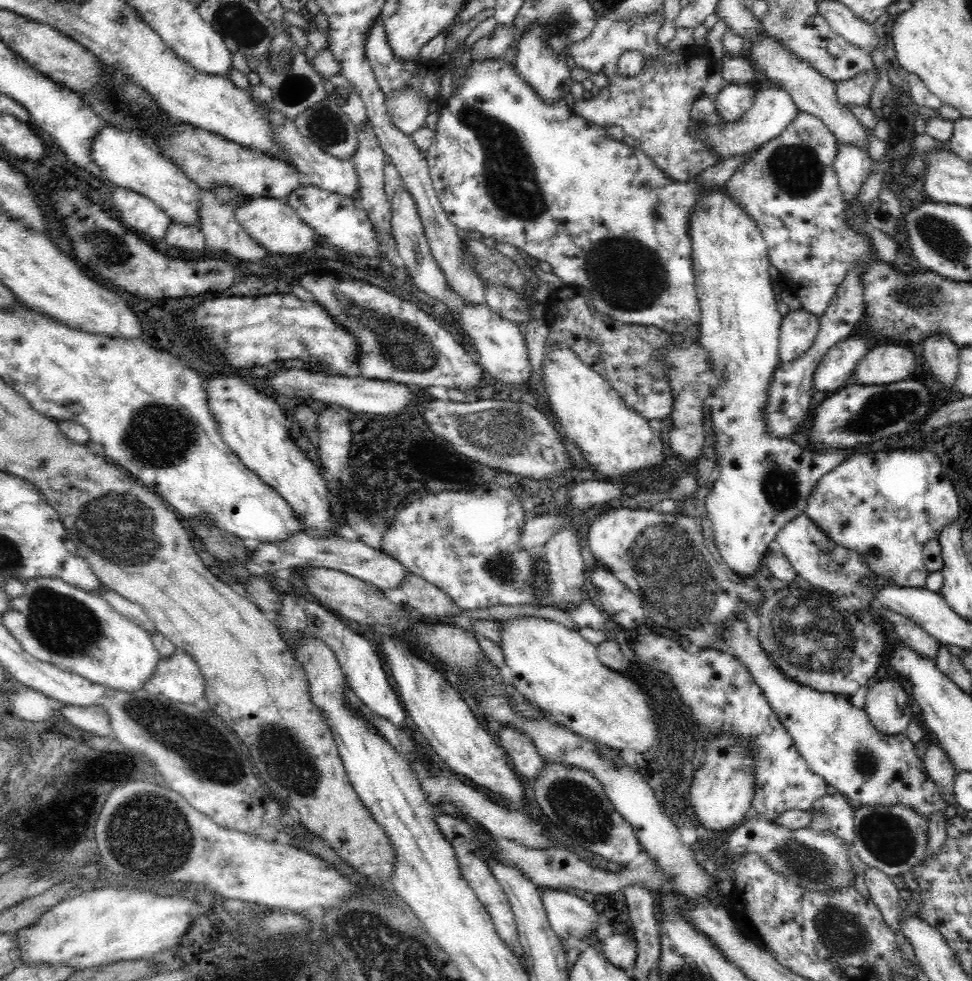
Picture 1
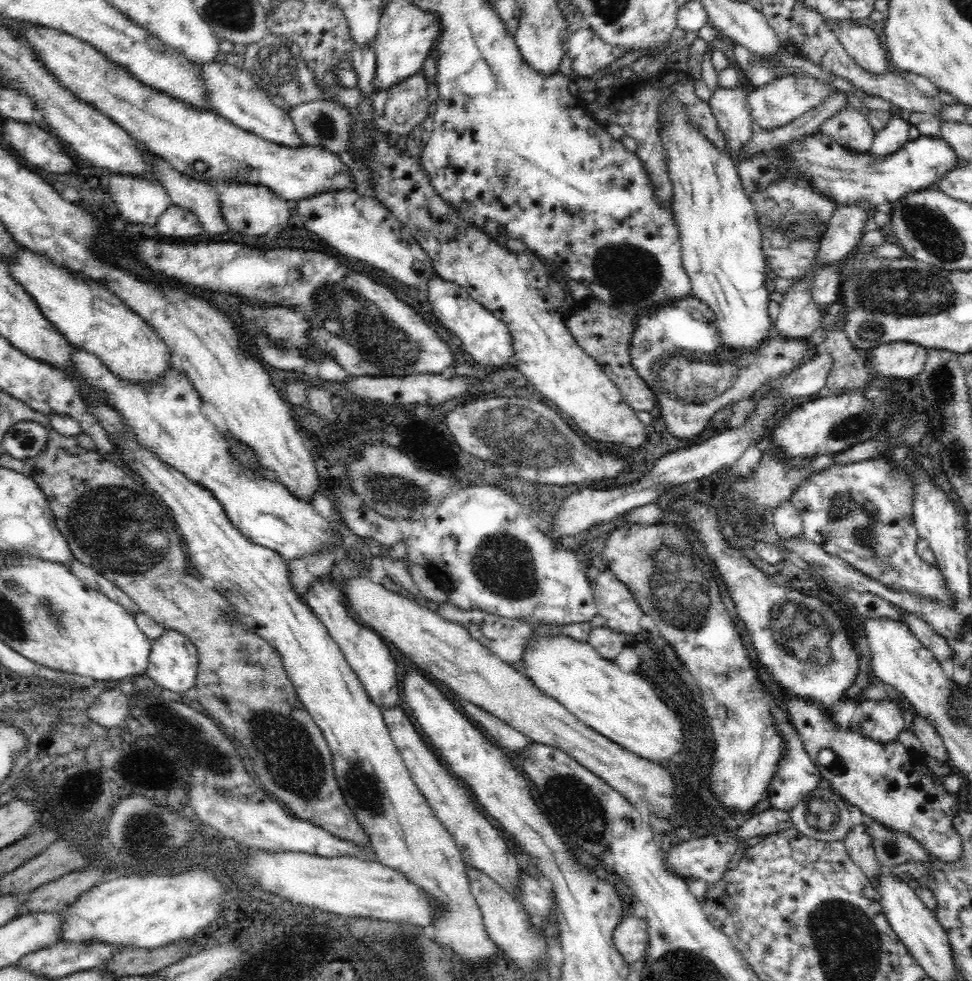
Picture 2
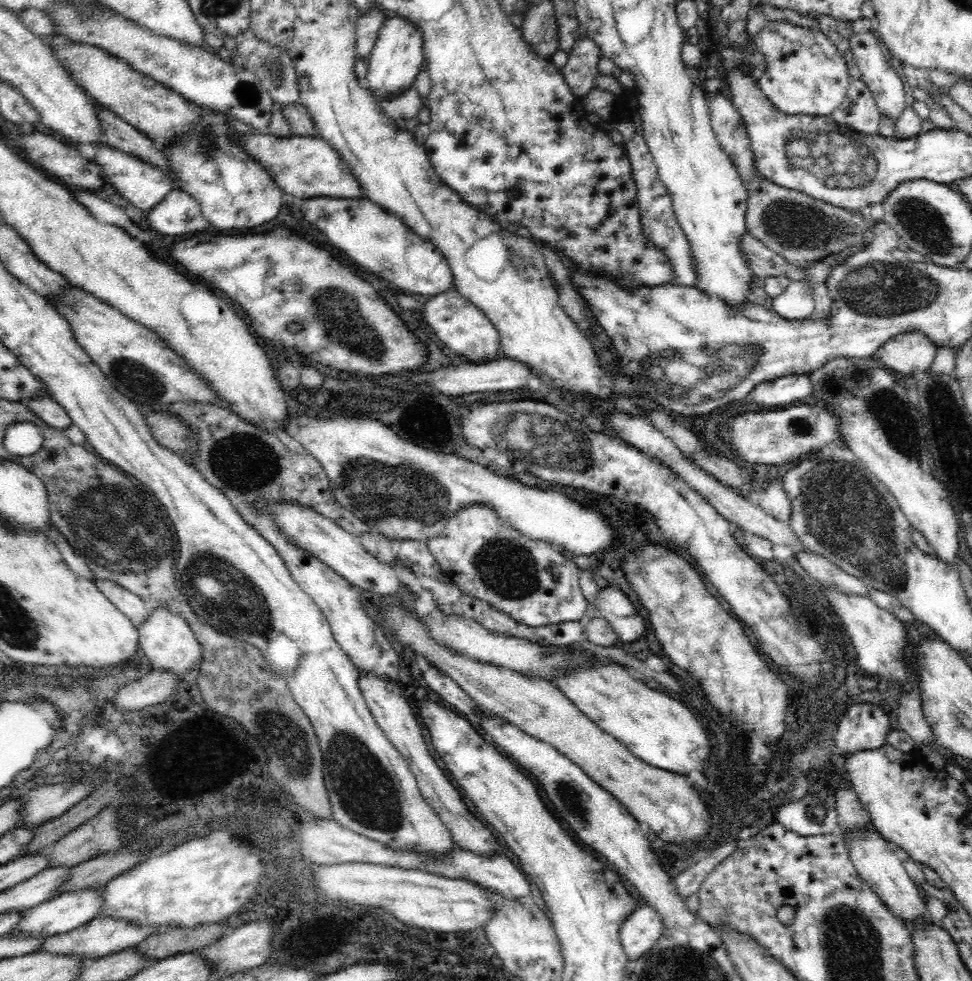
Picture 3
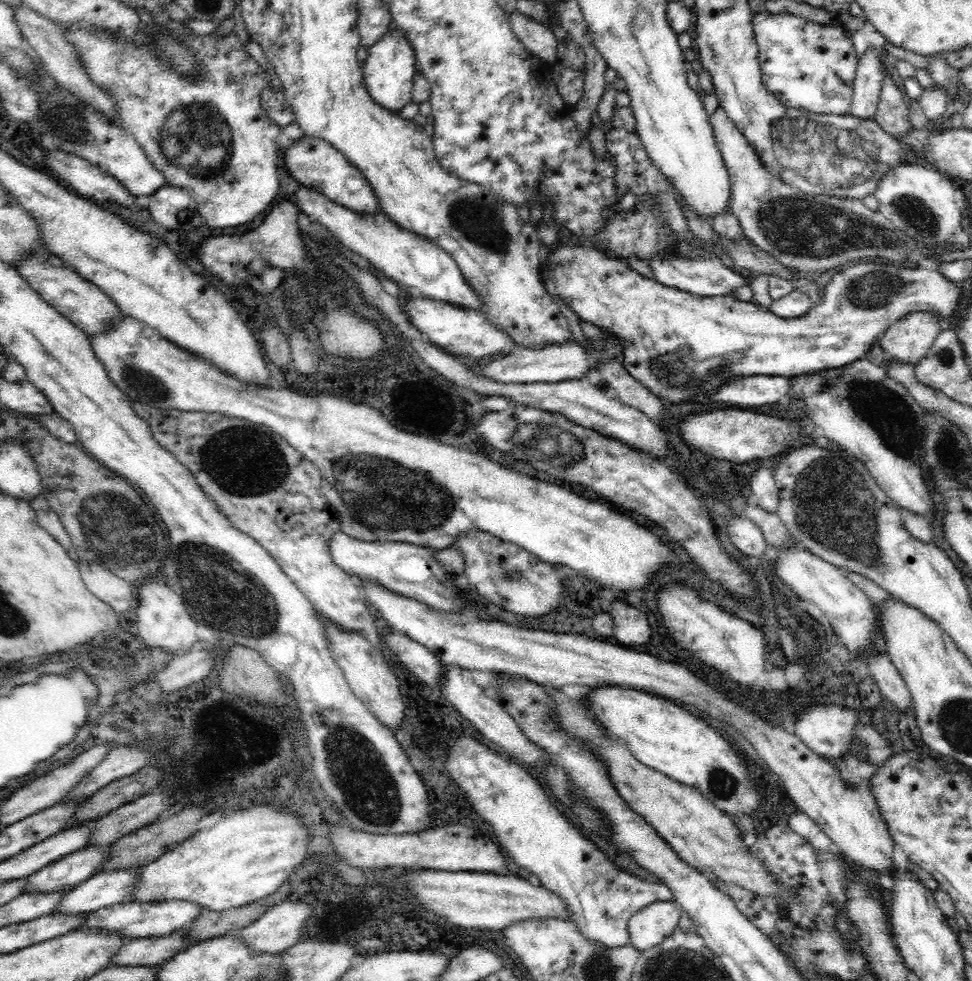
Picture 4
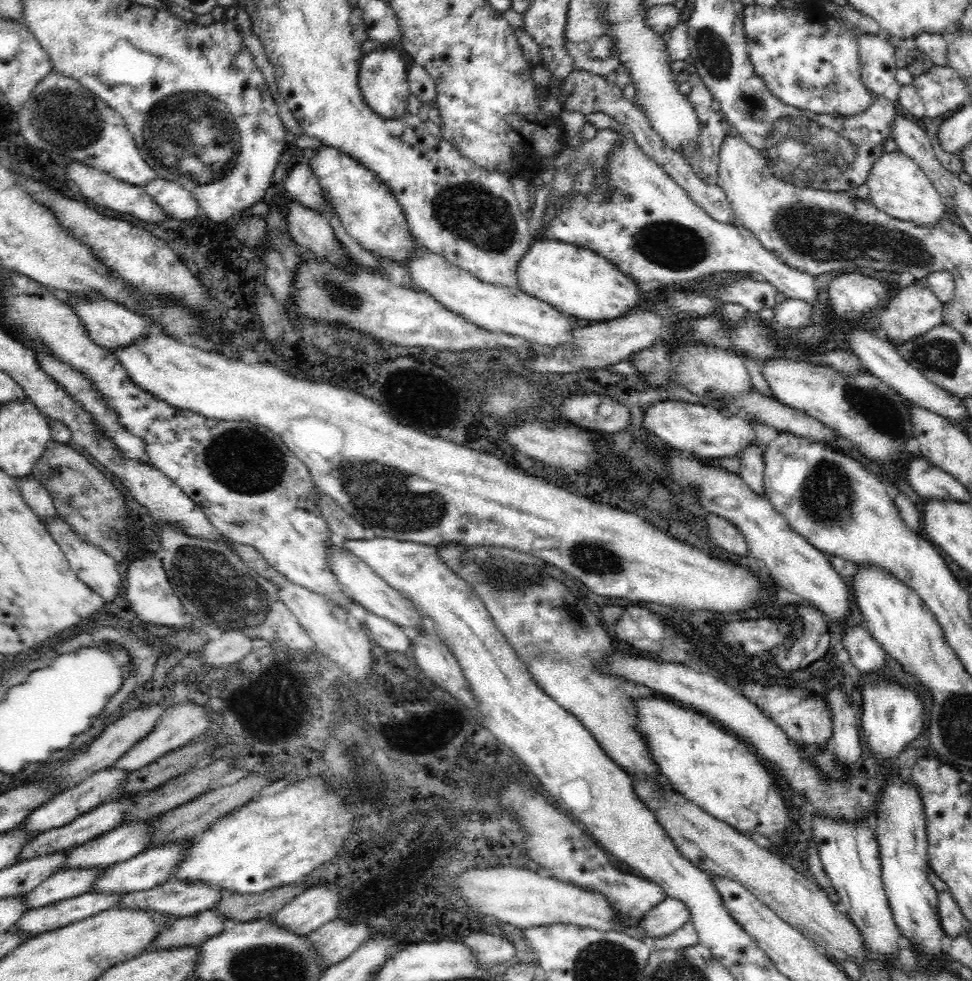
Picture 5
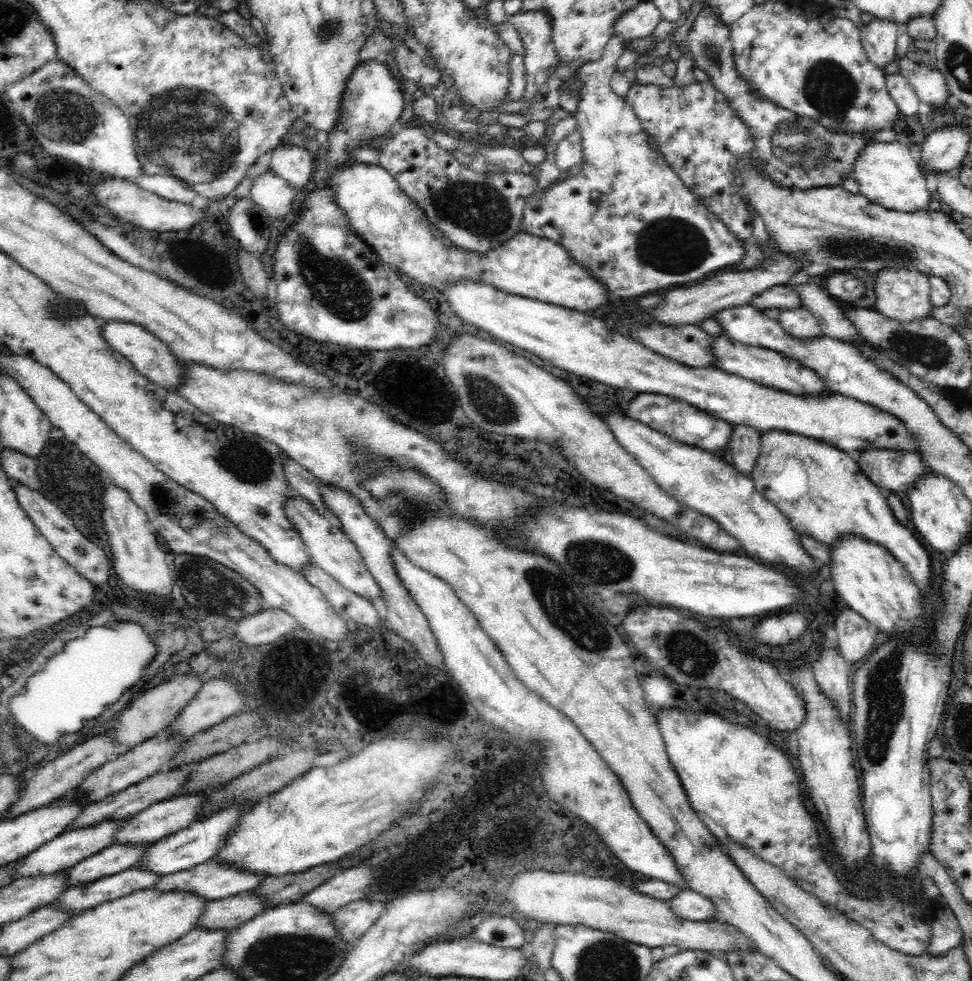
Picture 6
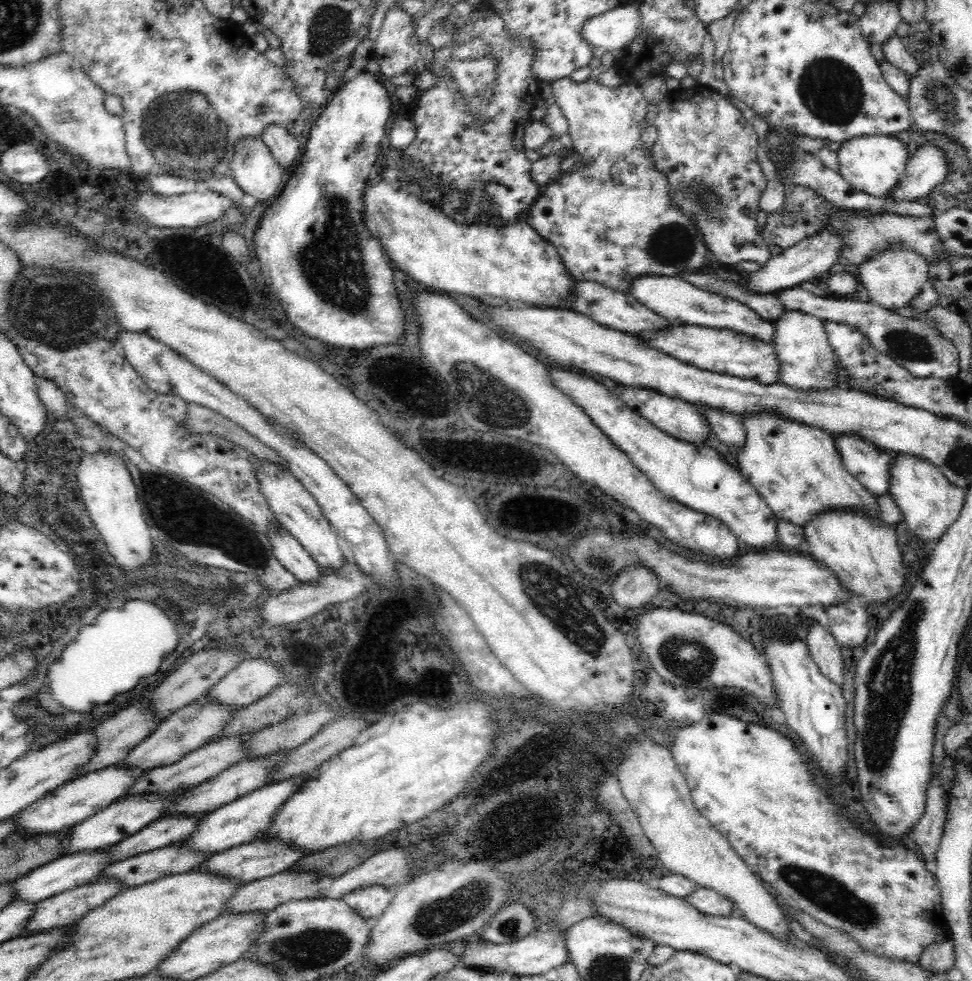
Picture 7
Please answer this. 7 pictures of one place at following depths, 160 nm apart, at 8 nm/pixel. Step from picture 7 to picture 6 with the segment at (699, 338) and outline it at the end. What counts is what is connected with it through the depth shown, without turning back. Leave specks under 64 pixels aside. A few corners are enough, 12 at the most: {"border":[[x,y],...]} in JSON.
{"border":[[712,337],[714,369],[792,394],[829,390],[785,354]]}

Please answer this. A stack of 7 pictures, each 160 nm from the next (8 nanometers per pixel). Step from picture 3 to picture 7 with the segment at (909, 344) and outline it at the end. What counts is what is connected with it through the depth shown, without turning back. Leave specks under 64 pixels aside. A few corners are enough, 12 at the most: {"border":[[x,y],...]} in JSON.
{"border":[[884,248],[857,265],[871,302],[906,307],[926,283],[929,261]]}

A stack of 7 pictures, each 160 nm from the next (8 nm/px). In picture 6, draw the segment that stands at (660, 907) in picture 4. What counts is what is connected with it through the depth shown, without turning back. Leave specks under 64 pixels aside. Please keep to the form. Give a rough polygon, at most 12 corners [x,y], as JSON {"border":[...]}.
{"border":[[684,888],[669,900],[672,912],[688,920],[717,916],[715,904]]}

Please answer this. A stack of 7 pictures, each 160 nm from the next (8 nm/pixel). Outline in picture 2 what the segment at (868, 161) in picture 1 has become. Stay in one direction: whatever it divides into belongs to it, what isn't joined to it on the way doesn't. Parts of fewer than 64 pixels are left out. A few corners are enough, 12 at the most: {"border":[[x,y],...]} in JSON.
{"border":[[845,105],[819,129],[850,153],[870,151],[868,112]]}

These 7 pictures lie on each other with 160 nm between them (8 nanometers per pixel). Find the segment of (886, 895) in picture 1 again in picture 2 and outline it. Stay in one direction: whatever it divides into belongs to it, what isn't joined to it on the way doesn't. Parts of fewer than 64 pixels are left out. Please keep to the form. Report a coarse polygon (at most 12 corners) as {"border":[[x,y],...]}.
{"border":[[865,825],[842,838],[850,858],[874,885],[883,868]]}

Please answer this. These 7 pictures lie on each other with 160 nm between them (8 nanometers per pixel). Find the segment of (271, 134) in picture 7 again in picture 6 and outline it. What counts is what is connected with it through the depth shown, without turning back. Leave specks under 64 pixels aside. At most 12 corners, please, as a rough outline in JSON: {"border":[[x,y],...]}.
{"border":[[280,143],[269,152],[271,169],[291,186],[310,177],[312,156]]}

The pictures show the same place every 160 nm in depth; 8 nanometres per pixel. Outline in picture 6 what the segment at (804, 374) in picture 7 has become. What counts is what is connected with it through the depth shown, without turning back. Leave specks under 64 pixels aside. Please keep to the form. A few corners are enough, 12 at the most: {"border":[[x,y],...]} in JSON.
{"border":[[802,307],[781,310],[777,321],[802,341],[828,337],[815,314]]}

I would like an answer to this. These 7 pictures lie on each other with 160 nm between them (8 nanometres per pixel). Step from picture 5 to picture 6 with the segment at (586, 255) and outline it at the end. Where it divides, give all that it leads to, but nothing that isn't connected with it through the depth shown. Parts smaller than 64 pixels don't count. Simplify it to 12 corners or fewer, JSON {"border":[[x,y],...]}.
{"border":[[380,165],[330,183],[358,237],[401,276],[464,279],[580,312],[613,298],[524,229],[453,246]]}

